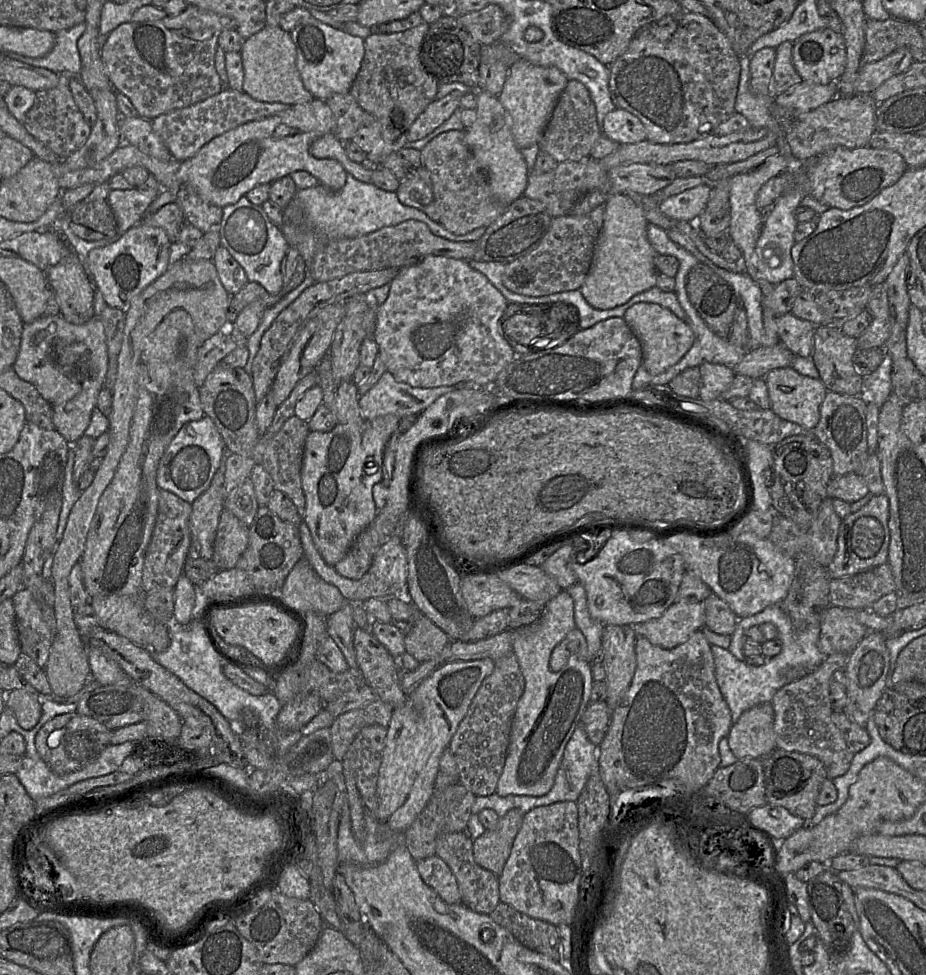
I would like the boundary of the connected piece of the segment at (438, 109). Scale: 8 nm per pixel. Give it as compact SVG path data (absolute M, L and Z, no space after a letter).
M455 90L445 97L431 102L411 125L407 134L408 143L425 138L441 126L460 108L463 96L461 91Z

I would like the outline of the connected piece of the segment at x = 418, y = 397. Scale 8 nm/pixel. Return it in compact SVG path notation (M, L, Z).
M386 371L370 390L359 396L358 404L366 421L389 414L402 418L410 414L418 415L440 396L456 388L458 387L413 387L396 380L393 374Z

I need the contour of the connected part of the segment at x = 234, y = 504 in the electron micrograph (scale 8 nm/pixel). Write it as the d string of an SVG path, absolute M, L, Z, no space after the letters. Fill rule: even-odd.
M250 479L245 480L227 495L224 508L231 511L245 526L250 528L259 509Z

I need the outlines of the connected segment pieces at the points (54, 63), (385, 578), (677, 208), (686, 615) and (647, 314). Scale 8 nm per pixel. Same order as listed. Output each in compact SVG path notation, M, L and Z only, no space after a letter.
M85 23L77 24L69 29L55 32L55 45L45 56L38 58L27 57L14 52L5 53L9 58L20 62L46 68L59 76L70 78L79 76L81 68L80 54L77 42L85 30Z
M302 521L298 527L304 557L325 582L339 589L346 600L364 601L369 598L386 600L397 598L405 603L412 603L407 588L408 562L401 537L393 536L389 541L383 544L374 555L369 570L360 579L352 580L341 576L333 566L328 565L323 560L314 545L310 530L305 522Z
M703 183L660 202L660 211L673 219L695 222L704 211L712 190L712 184Z
M675 602L659 618L630 626L634 627L636 640L637 636L642 636L655 646L672 649L706 627L705 619L703 602Z
M639 302L628 308L623 318L642 347L642 365L652 375L666 371L690 350L695 334L691 327L659 304Z

